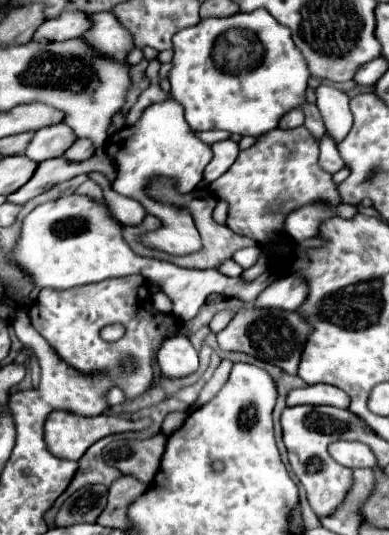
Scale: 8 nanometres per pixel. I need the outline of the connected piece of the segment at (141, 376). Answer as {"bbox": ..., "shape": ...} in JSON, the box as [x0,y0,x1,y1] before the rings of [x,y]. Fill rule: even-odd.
{"bbox":[29,276,189,400],"shape":[[[123,276],[123,278],[107,278],[107,280],[101,280],[97,284],[87,284],[87,286],[79,286],[79,288],[69,288],[69,290],[63,290],[63,292],[57,292],[57,290],[41,290],[37,300],[33,302],[33,306],[29,308],[29,318],[31,318],[31,324],[33,328],[47,340],[51,342],[51,346],[55,348],[55,352],[69,364],[73,366],[75,370],[79,370],[81,374],[93,374],[93,372],[101,372],[101,374],[107,374],[115,386],[119,386],[127,400],[135,400],[137,396],[141,396],[147,386],[151,384],[151,378],[153,378],[153,360],[155,360],[155,354],[157,350],[161,348],[163,340],[169,338],[169,336],[175,336],[175,334],[185,334],[189,336],[189,330],[185,324],[179,322],[177,316],[169,314],[165,320],[157,320],[157,316],[147,310],[147,312],[139,312],[137,310],[137,302],[139,302],[139,288],[145,286],[145,280],[141,276]],[[107,324],[123,324],[127,328],[125,336],[119,340],[119,342],[105,342],[101,336],[99,336],[99,330]],[[127,362],[131,362],[131,370],[127,372],[125,366]]]}

